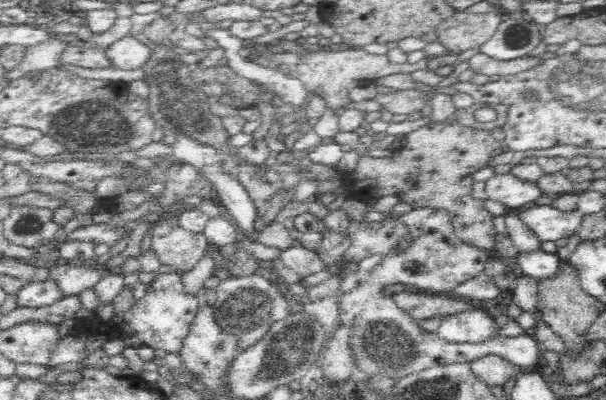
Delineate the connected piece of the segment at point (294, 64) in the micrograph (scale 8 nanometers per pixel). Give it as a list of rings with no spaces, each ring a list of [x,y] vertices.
[[[311,41],[304,44],[298,44],[303,50],[310,51],[311,53],[301,56],[287,53],[285,51],[259,51],[261,54],[266,54],[261,57],[251,55],[251,59],[255,63],[261,63],[261,67],[273,67],[274,69],[282,69],[282,71],[288,77],[299,79],[303,82],[305,89],[308,92],[315,92],[316,95],[321,96],[327,106],[332,108],[341,108],[344,105],[349,105],[350,100],[348,93],[357,85],[372,83],[376,79],[386,77],[393,74],[403,73],[408,70],[408,67],[403,64],[395,64],[389,61],[386,55],[371,55],[361,49],[351,48],[347,51],[331,51],[330,46],[321,47],[317,44],[317,41]]]

